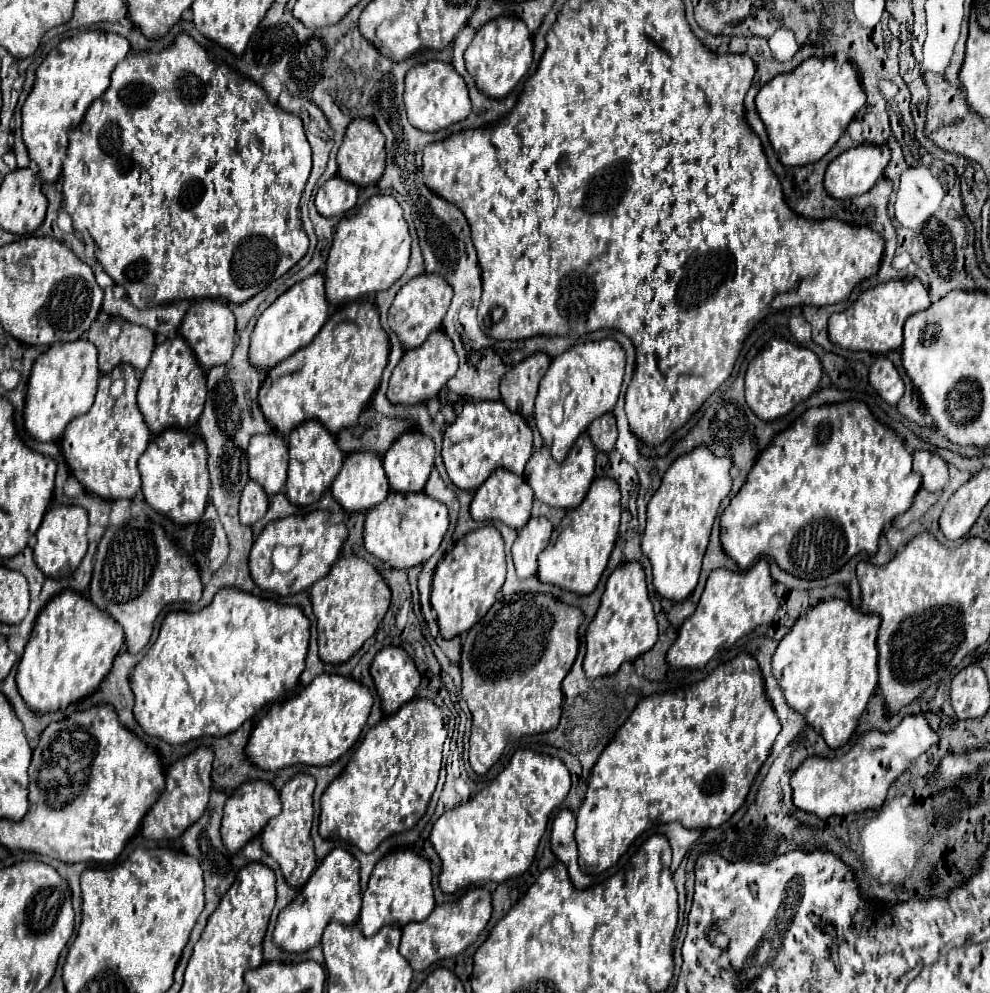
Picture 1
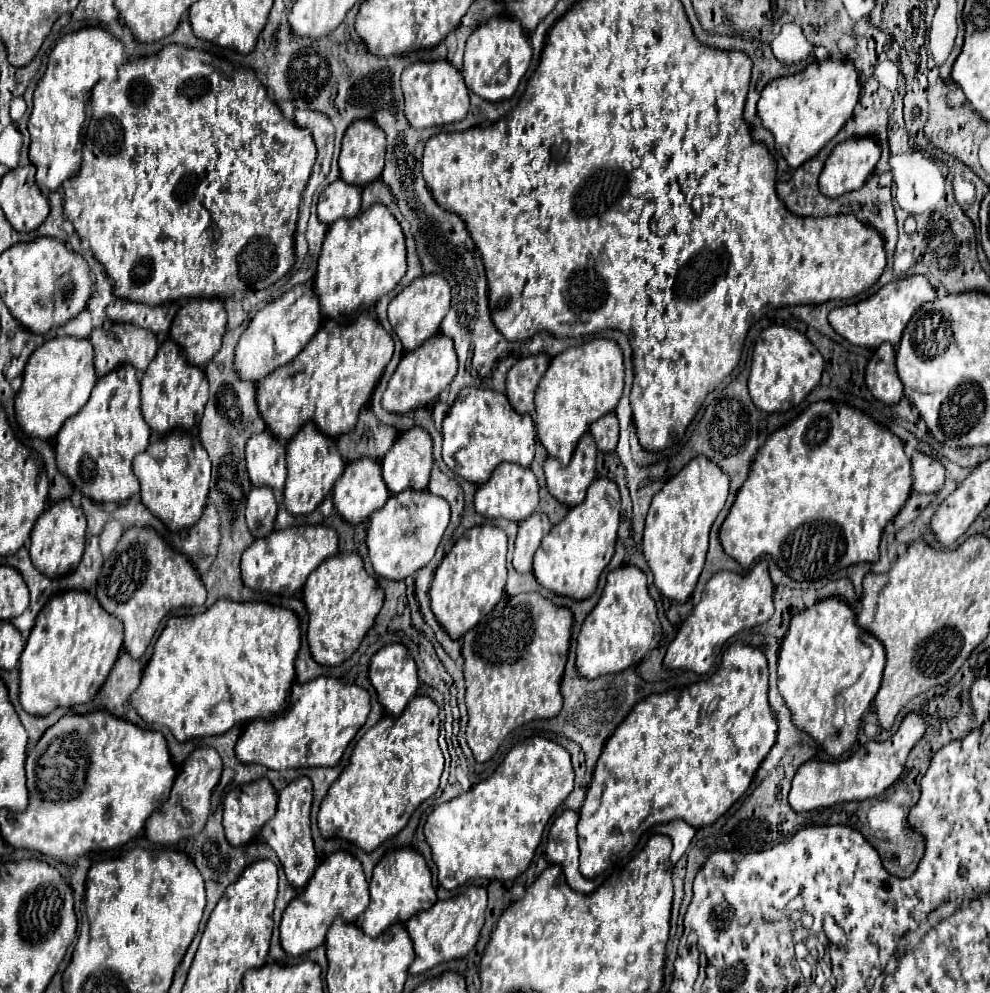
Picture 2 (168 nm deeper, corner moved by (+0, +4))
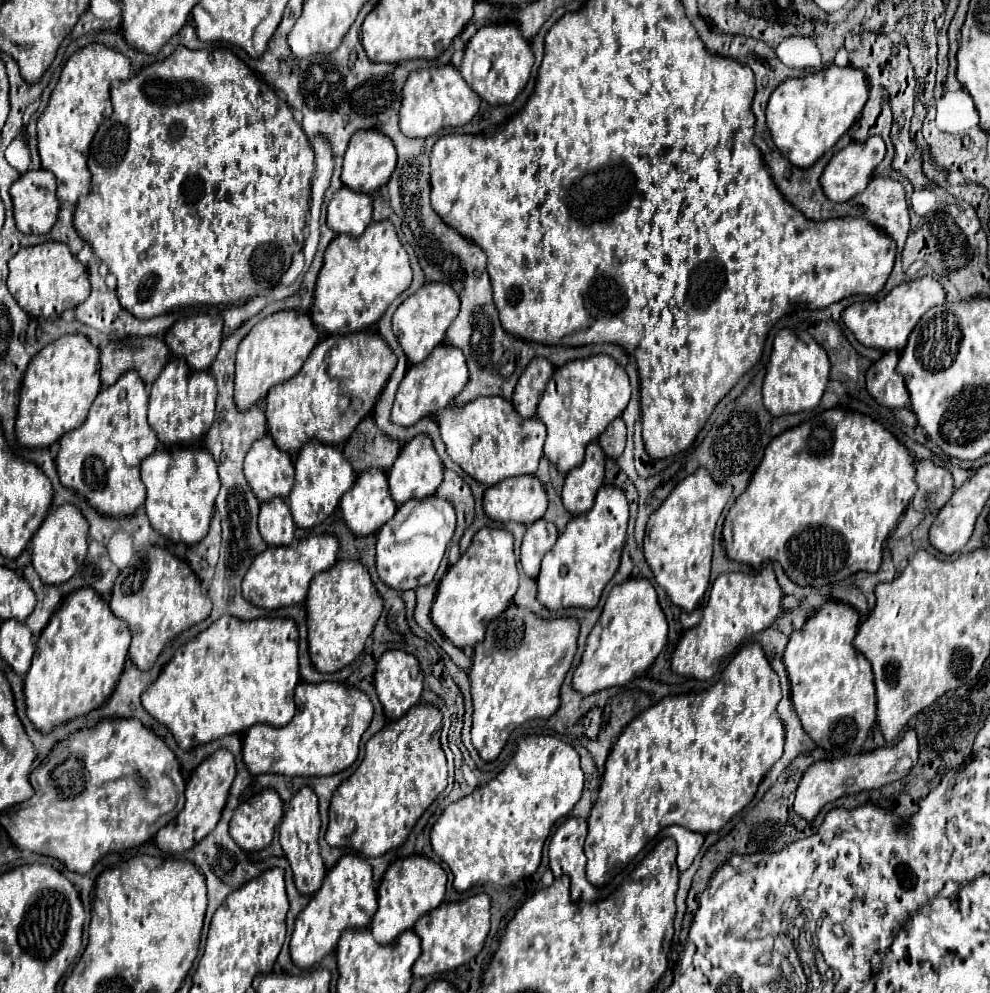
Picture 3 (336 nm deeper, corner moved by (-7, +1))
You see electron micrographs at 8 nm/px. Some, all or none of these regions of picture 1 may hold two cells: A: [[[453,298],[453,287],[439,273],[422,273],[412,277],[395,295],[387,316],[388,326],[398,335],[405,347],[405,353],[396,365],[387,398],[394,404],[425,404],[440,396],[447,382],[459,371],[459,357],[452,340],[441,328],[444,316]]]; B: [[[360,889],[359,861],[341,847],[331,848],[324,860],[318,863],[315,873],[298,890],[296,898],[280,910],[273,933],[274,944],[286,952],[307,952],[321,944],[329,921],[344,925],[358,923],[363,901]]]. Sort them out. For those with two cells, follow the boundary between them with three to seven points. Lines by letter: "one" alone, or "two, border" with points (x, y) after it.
A: two, border (440, 328), (434, 330), (418, 346), (405, 349)
B: one

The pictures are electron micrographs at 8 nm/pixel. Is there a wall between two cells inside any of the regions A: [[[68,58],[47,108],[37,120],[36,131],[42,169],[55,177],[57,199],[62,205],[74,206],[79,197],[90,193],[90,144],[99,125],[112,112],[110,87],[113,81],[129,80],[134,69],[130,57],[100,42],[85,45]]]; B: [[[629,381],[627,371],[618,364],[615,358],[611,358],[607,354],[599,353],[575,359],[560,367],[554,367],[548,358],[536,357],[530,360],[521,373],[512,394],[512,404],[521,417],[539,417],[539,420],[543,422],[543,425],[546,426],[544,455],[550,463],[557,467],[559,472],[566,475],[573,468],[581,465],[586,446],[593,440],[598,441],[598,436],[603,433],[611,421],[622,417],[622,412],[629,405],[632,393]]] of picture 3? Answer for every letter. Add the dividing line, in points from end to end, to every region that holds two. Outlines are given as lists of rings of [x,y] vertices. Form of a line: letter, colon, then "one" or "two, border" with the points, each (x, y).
A: one
B: two, border (556, 367), (538, 399), (536, 416)

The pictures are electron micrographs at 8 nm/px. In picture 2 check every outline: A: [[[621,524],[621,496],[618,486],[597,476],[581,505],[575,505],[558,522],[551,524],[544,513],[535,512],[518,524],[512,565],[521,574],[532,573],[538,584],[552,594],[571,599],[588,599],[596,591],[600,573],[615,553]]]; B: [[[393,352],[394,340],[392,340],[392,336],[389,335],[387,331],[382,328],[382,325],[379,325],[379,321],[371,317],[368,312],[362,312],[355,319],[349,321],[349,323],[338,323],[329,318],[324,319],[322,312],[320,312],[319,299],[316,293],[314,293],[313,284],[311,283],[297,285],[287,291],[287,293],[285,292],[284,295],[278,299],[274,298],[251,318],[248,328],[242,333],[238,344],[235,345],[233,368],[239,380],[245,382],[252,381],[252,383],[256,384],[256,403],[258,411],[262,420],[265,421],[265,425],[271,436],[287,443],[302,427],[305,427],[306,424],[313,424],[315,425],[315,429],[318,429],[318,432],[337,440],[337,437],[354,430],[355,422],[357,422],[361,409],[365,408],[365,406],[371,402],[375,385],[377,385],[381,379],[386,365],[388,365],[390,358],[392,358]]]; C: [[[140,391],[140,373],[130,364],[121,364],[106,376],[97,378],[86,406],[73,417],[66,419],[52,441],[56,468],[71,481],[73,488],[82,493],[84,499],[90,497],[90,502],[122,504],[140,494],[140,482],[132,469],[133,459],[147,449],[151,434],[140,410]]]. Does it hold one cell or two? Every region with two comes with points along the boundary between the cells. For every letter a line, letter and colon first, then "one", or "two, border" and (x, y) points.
A: two, border (553, 525), (534, 553), (532, 572)
B: two, border (324, 319), (296, 356), (264, 376), (256, 384)
C: one

